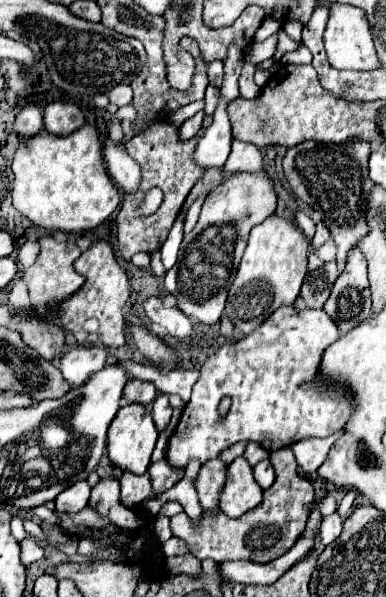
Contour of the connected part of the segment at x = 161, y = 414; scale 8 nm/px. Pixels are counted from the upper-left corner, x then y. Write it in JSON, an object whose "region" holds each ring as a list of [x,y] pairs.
{"region":[[[158,395],[158,399],[154,401],[154,409],[152,409],[152,417],[154,417],[154,424],[158,431],[162,431],[170,417],[172,417],[172,407],[168,403],[168,395]]]}

